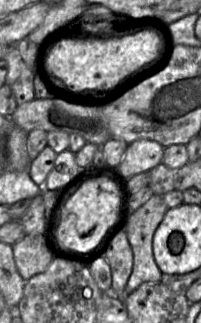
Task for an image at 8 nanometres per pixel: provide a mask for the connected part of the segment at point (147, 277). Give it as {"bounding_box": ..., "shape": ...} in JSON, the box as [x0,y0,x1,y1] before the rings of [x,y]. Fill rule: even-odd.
{"bounding_box":[117,194,168,303],"shape":[[[154,194],[145,204],[131,214],[125,231],[133,251],[133,268],[122,296],[117,296],[123,300],[124,303],[128,295],[136,290],[142,283],[163,282],[164,274],[155,262],[152,242],[154,233],[163,220],[167,210],[168,207],[163,197]]]}

